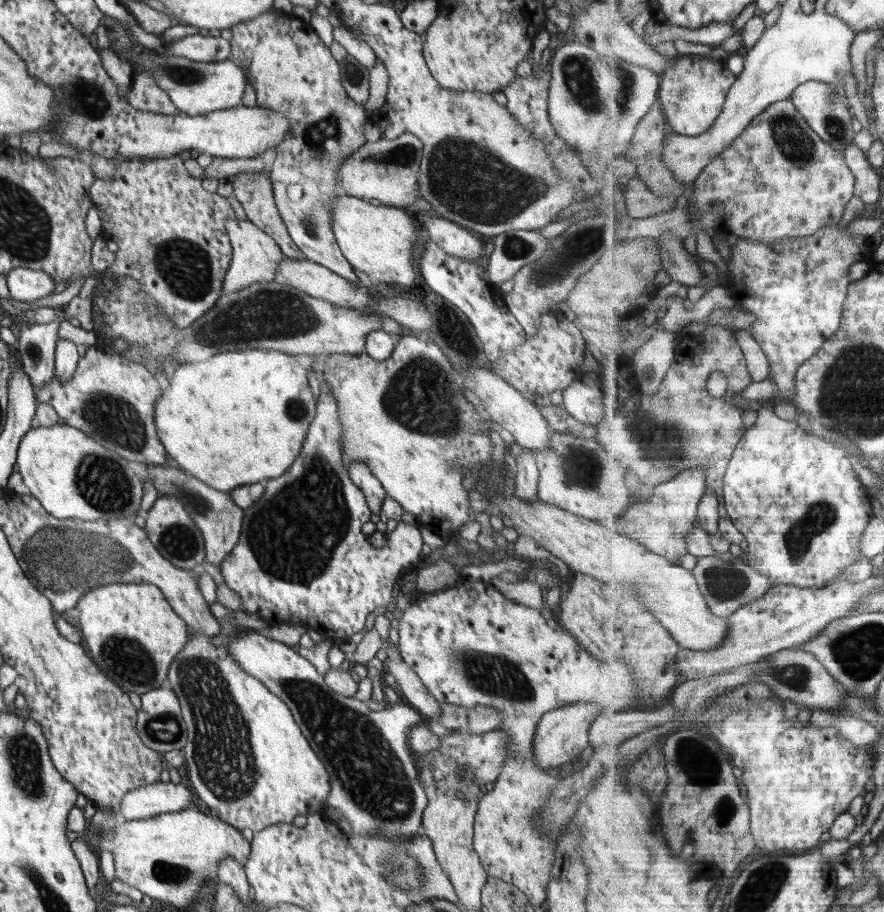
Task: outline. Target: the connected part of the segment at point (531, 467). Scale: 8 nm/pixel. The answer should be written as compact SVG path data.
M524 447L521 450L522 453L518 457L514 456L518 470L515 480L515 495L520 500L537 500L540 473L536 468L534 455Z

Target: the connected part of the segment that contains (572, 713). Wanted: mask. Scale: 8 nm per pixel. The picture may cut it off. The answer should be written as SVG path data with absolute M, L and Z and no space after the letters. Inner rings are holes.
M591 702L572 703L563 707L552 709L550 712L542 715L538 722L533 738L533 757L535 763L545 770L552 770L568 760L572 760L575 756L584 750L590 751L589 744L589 728L596 720L596 717L608 709L604 709L602 705Z

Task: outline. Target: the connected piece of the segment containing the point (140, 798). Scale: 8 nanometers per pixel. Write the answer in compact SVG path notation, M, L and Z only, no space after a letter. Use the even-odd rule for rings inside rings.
M156 782L131 790L121 800L119 820L149 819L158 814L182 812L192 802L193 790L181 783Z

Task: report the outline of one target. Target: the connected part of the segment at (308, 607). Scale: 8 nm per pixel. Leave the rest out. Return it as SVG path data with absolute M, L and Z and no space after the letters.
M321 386L320 397L317 401L316 417L312 419L308 433L302 445L302 451L296 458L296 461L290 466L284 474L278 478L272 478L264 482L265 491L262 496L254 503L254 510L252 507L249 510L243 511L244 521L241 528L241 534L236 546L230 551L230 554L221 562L220 570L225 579L226 586L232 589L238 597L241 598L240 610L246 611L251 615L258 615L264 620L269 621L270 624L298 624L305 625L310 629L317 630L324 639L331 640L335 645L346 643L349 637L356 632L365 632L370 625L371 618L377 612L388 608L388 604L392 602L394 596L394 586L396 586L396 579L401 574L403 568L410 568L412 562L416 562L423 558L422 546L424 546L422 536L420 534L419 525L412 526L406 522L398 522L398 526L393 532L387 535L387 545L381 548L375 548L369 540L369 536L362 532L362 525L368 521L375 520L373 512L367 503L365 492L360 490L347 471L347 463L342 458L342 446L340 446L340 420L338 420L338 412L336 412L336 398L332 394L330 387Z

